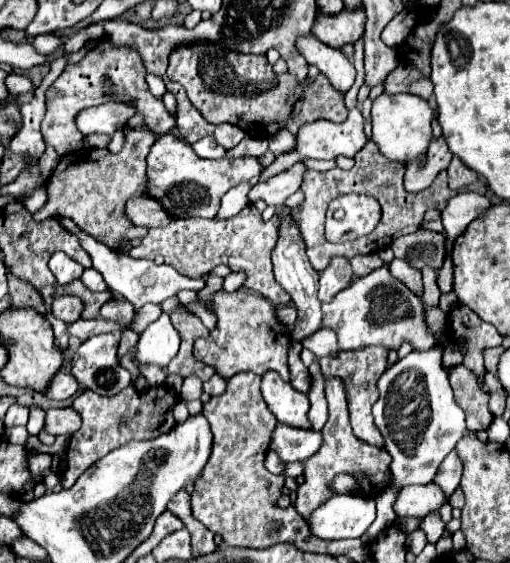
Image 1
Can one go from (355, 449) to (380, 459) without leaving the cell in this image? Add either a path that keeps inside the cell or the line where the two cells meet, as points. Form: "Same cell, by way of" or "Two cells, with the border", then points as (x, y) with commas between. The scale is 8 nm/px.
Same cell, by way of (364, 461)

